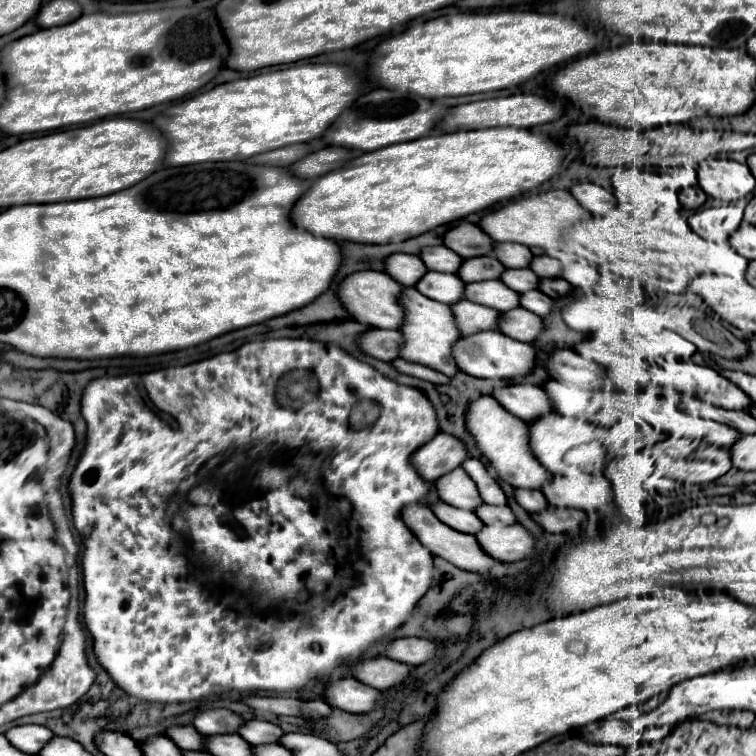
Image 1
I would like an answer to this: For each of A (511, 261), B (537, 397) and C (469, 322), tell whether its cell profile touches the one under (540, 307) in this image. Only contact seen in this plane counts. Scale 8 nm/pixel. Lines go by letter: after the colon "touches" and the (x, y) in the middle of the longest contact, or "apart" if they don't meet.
A: apart
B: apart
C: apart

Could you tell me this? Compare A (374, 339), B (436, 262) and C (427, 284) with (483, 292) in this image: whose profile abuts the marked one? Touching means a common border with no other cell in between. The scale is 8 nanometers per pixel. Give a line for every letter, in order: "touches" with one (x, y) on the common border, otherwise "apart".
A: apart
B: apart
C: touches (465, 290)

